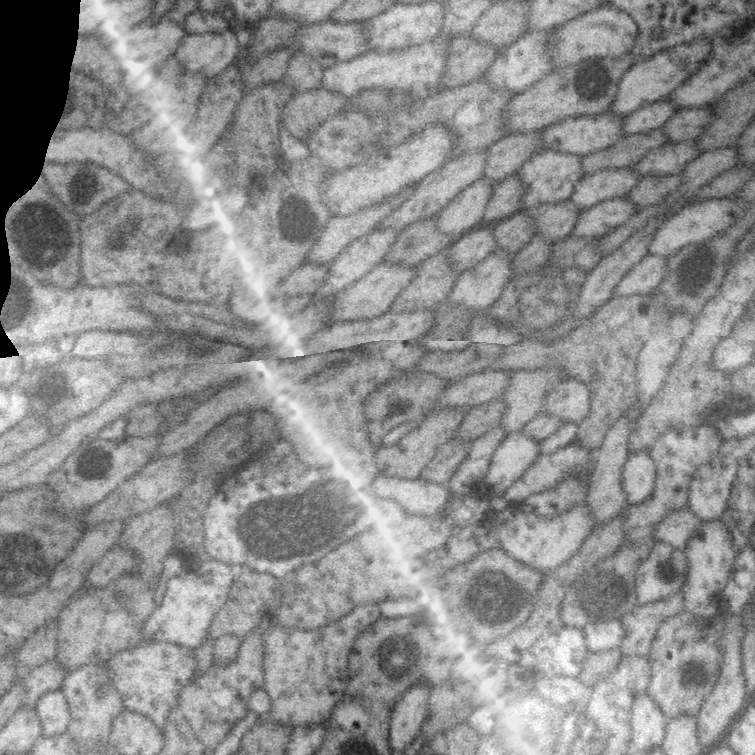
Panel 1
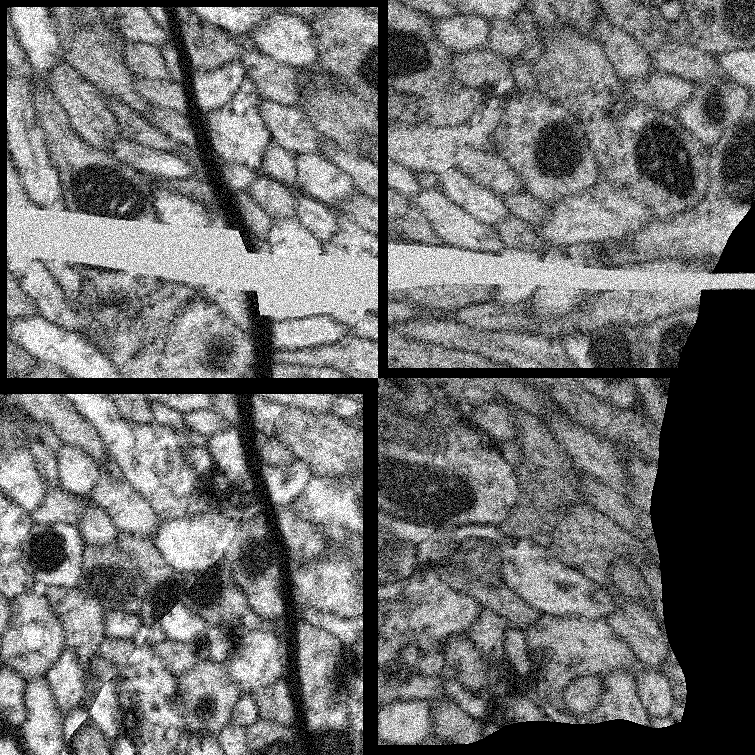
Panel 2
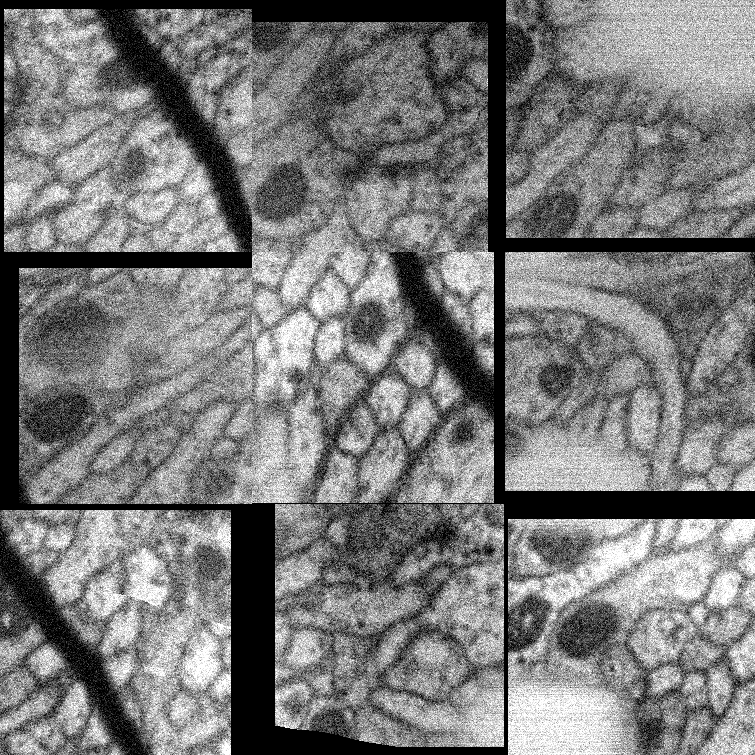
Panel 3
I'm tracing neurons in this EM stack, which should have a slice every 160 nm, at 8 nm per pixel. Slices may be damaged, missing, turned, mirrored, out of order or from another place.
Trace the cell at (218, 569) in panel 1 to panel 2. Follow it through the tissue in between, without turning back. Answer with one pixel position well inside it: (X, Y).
(562, 591)

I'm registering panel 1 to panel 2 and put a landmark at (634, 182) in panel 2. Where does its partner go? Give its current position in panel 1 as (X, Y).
(158, 252)

